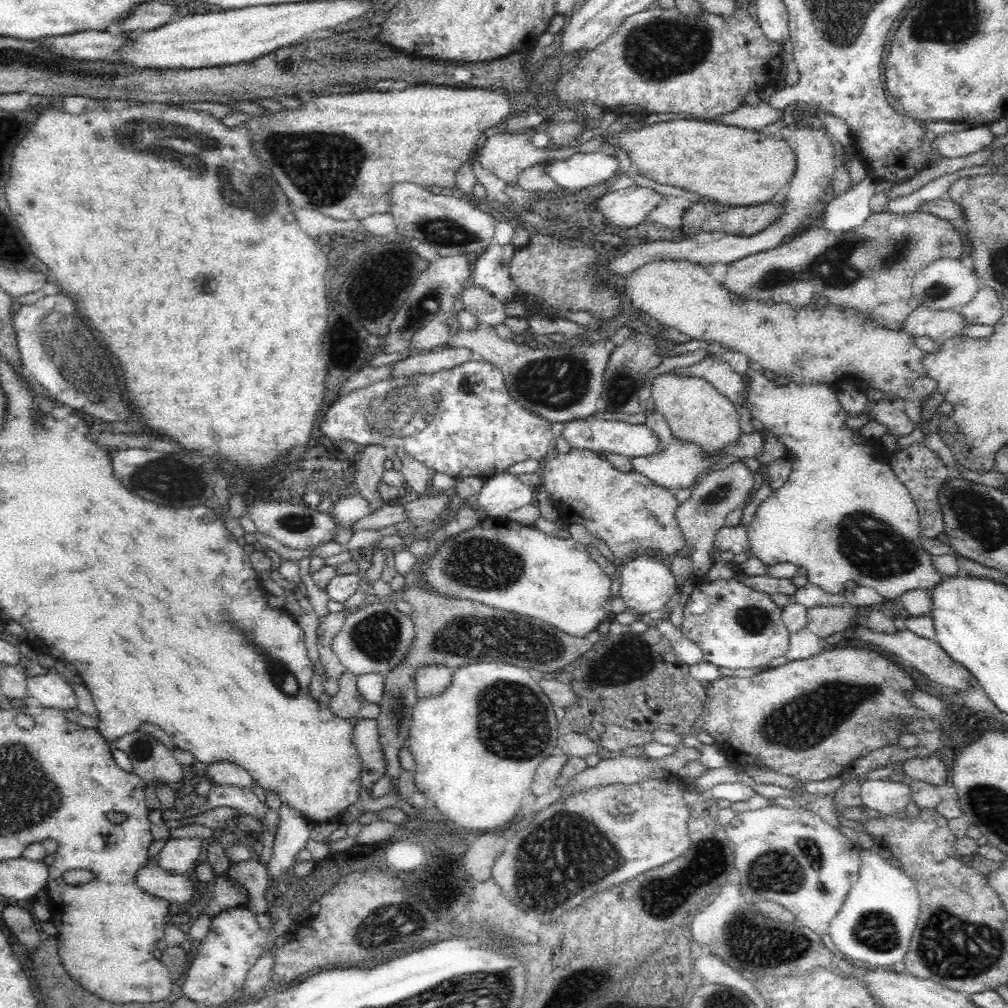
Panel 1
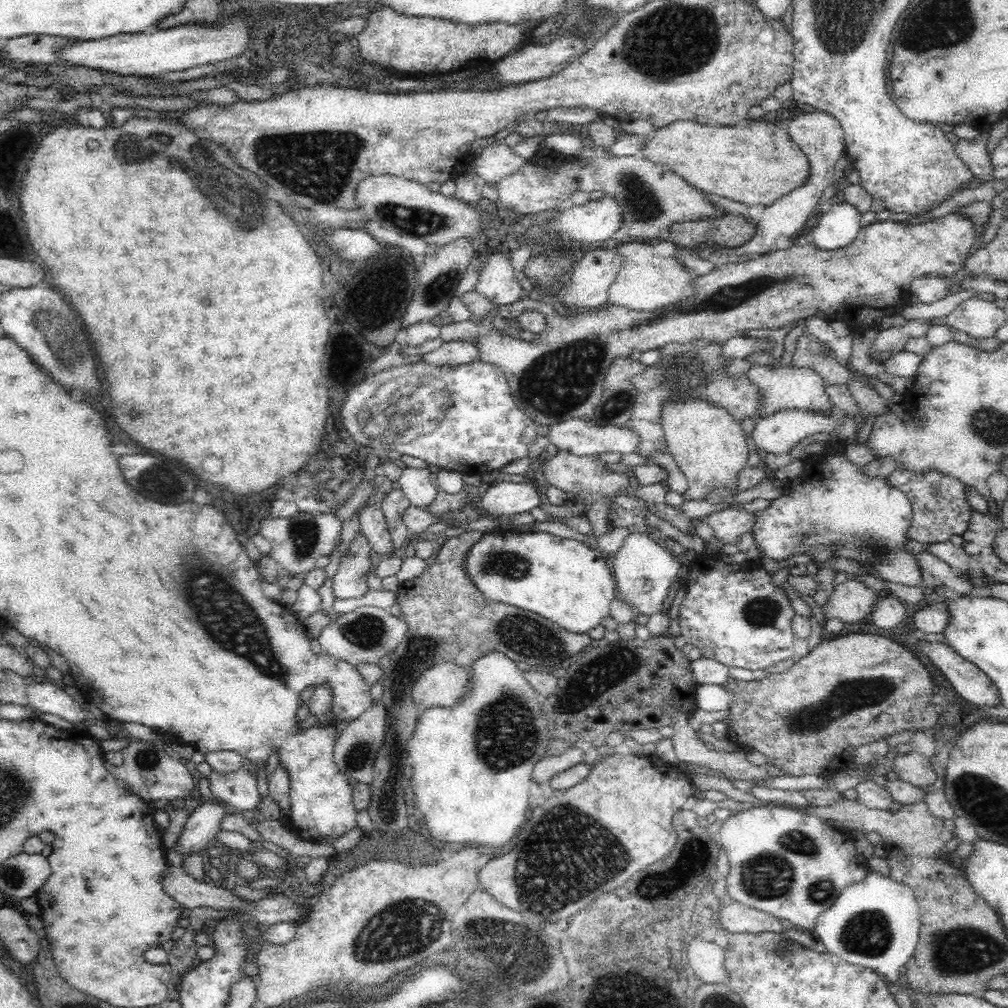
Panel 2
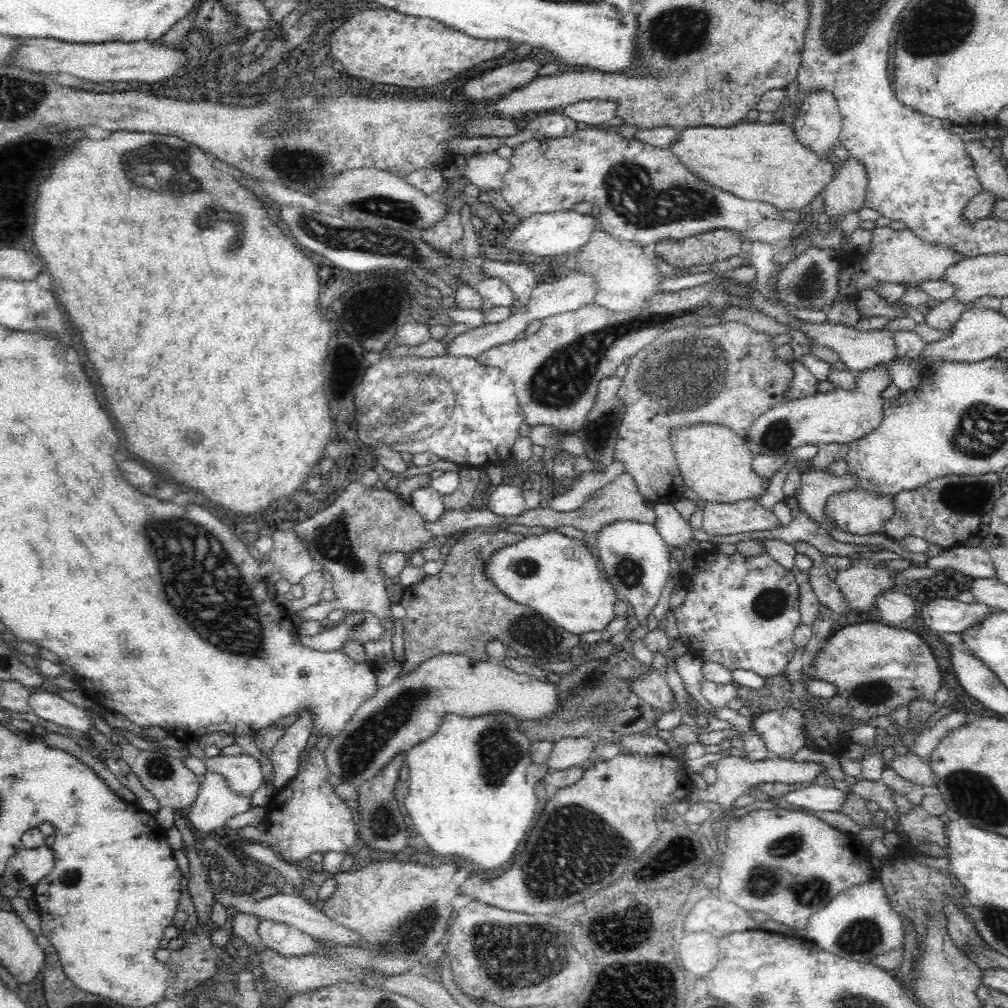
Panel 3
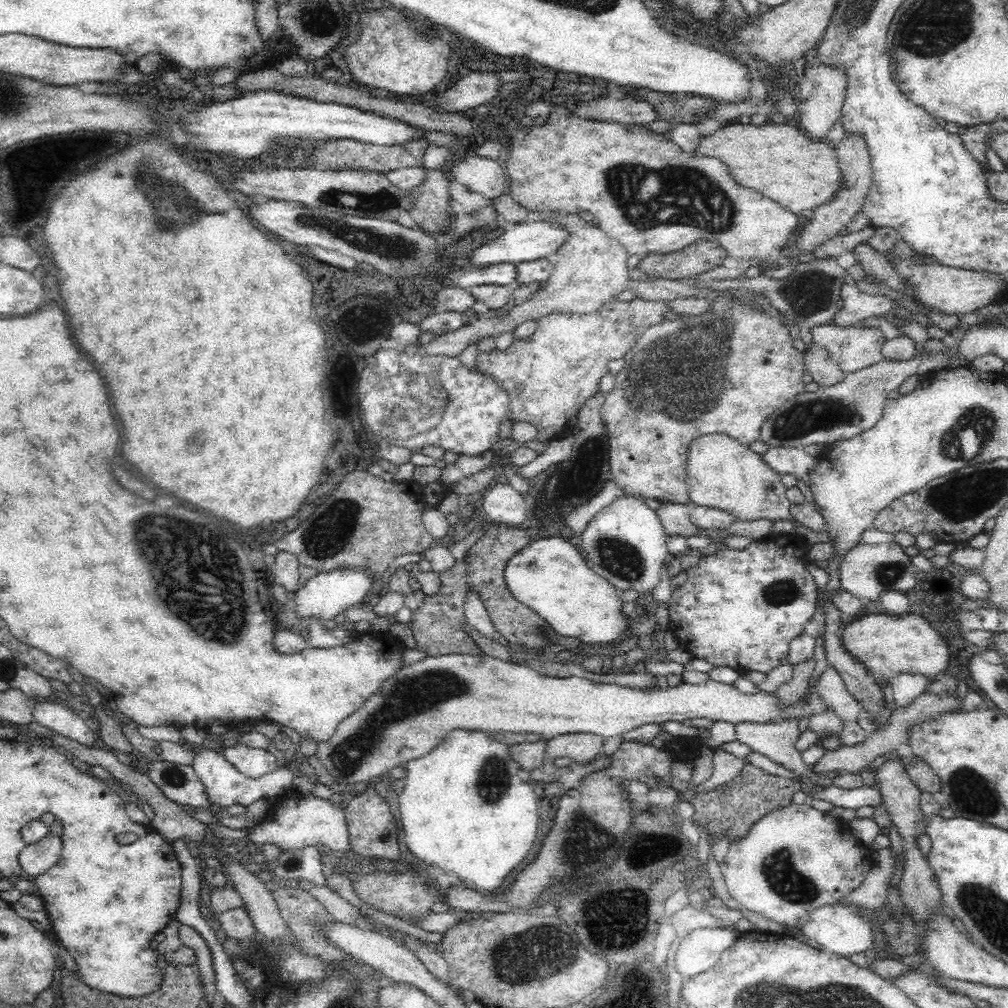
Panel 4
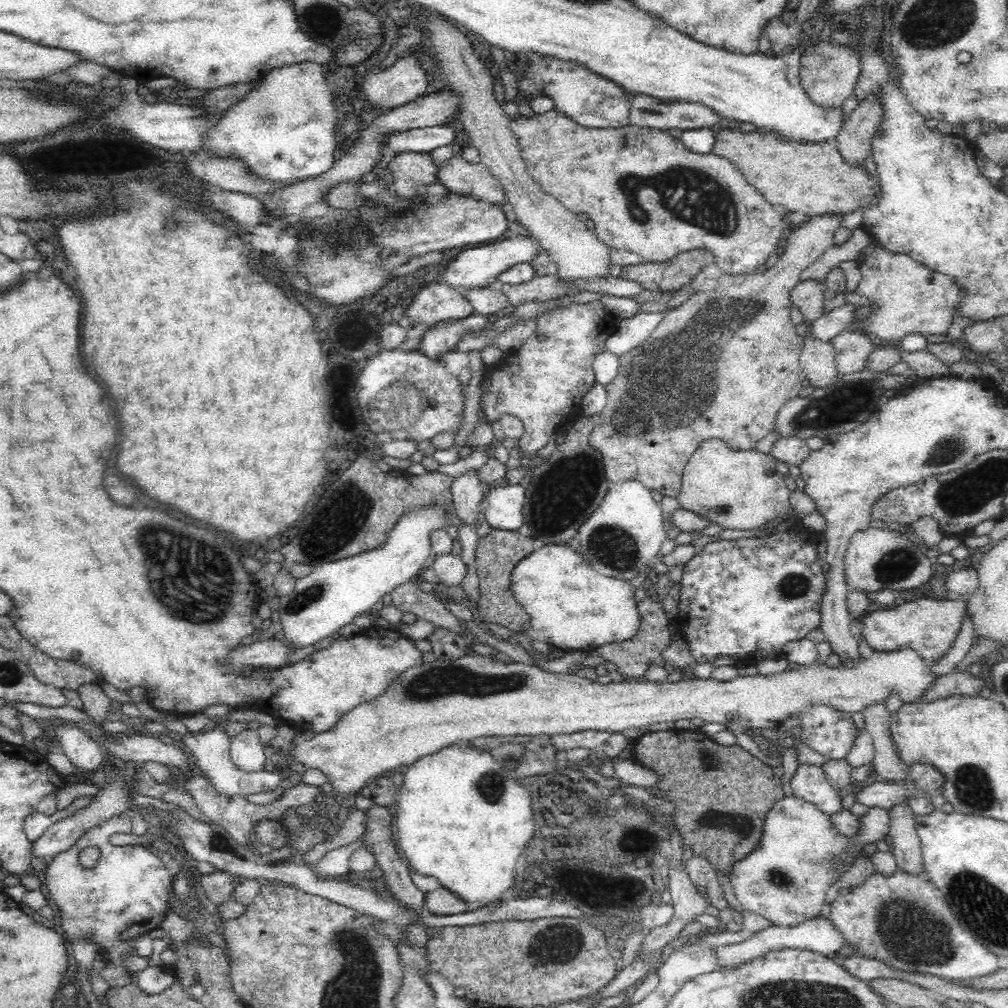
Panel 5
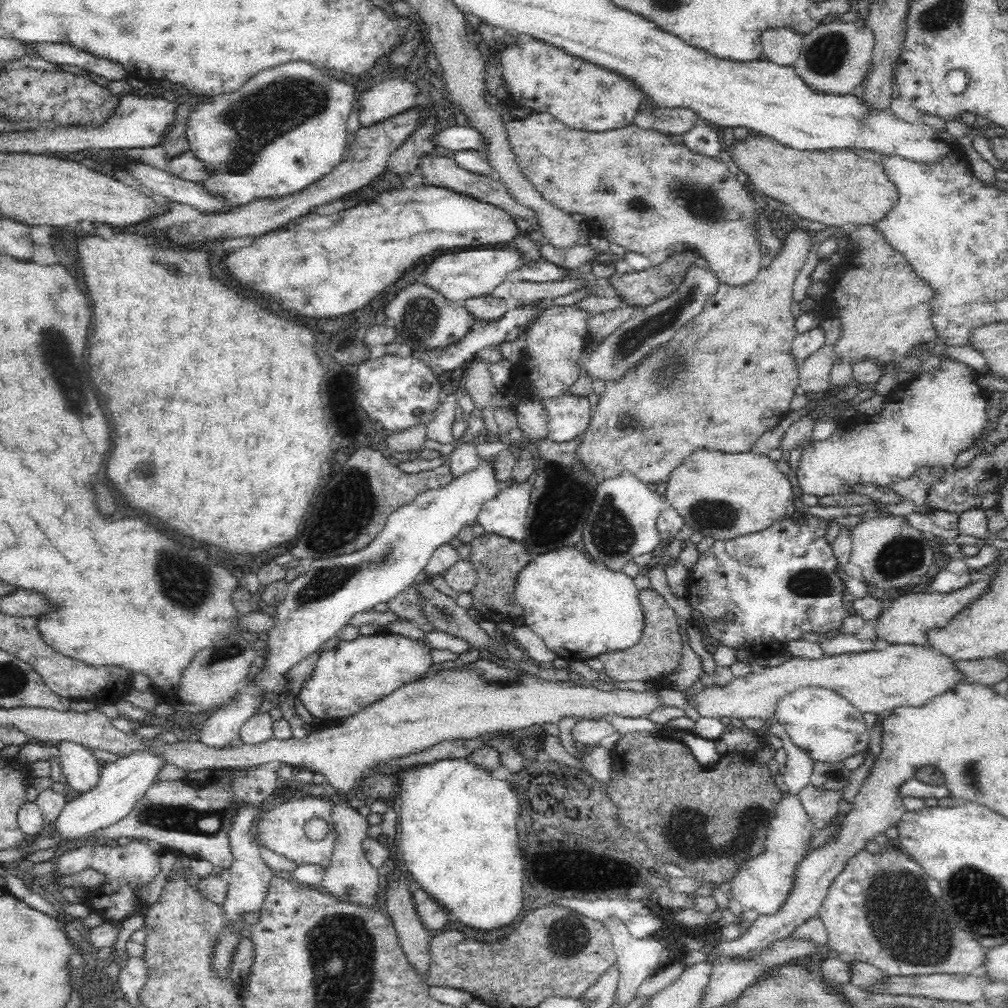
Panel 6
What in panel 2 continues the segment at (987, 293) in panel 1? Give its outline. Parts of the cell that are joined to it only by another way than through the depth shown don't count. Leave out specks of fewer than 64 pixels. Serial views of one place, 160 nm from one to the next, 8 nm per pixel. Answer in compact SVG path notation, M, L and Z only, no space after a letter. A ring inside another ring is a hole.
M978 297L961 302L944 318L944 324L962 330L972 338L992 338L1006 321L1005 312L996 302Z

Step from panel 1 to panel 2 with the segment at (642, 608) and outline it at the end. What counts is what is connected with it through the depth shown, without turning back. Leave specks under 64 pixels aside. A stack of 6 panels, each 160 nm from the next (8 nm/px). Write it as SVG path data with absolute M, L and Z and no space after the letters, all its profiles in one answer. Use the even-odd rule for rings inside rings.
M643 533L629 534L614 558L613 577L617 586L617 598L631 605L636 614L651 616L662 610L670 586L678 578L678 570L681 568L679 559L672 558L672 555L669 549L658 545L650 536Z

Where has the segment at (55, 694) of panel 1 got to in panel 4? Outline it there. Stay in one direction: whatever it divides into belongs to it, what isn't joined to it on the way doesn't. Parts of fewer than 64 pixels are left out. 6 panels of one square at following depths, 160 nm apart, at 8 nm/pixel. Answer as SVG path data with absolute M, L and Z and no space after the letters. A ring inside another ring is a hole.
M52 699L33 703L33 720L86 749L98 745L96 734L75 712Z

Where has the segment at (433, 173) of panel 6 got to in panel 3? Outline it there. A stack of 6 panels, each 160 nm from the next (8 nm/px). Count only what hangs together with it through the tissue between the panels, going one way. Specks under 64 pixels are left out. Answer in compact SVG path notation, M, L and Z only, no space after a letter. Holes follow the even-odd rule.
M495 151L466 157L465 180L485 191L499 190L510 169L510 160Z

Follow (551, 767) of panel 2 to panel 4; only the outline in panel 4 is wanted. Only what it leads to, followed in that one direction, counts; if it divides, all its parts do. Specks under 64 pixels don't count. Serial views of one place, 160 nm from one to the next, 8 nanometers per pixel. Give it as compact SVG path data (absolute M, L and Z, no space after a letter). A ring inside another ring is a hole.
M563 734L546 744L546 756L550 759L569 757L573 761L596 758L603 751L604 738L597 734Z

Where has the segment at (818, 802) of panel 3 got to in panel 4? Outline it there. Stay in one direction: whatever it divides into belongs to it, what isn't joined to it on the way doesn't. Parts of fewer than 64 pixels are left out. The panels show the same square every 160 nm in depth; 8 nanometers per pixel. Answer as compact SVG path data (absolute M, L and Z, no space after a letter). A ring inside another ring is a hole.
M862 785L861 787L851 789L830 786L826 790L822 790L820 794L816 794L814 800L823 800L832 804L834 807L840 806L855 810L864 808L864 806L878 808L878 806L882 806L882 795L880 793L878 787L875 785Z

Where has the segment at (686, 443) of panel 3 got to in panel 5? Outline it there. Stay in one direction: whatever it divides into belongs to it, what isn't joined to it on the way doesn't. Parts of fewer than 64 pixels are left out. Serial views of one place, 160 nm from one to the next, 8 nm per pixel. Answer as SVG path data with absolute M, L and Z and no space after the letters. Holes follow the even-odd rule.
M706 440L692 453L681 474L677 501L680 507L709 524L716 524L730 530L754 530L770 520L785 514L790 508L791 490L785 483L785 476L776 470L777 458L772 454L759 453L755 449L747 451L730 450L721 440Z

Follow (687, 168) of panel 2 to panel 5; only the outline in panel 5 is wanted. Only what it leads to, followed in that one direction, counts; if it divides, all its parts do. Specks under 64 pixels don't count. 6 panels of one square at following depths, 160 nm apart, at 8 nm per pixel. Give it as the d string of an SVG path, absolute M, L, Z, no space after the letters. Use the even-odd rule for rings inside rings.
M722 130L715 134L712 154L730 160L768 205L787 211L804 212L809 217L850 214L857 208L871 208L882 197L882 184L870 176L863 164L850 164L828 143L798 144L779 140L772 133L743 133Z

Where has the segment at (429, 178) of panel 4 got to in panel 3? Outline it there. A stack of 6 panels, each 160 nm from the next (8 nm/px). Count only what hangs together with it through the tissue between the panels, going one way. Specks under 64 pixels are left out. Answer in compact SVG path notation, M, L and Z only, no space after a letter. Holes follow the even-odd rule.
M450 196L450 200L448 200L450 211L447 212L447 215L440 222L421 232L419 236L426 245L432 247L432 251L438 251L442 255L453 258L452 245L460 242L465 233L460 218L460 210L463 207L465 206L460 203L460 200Z

